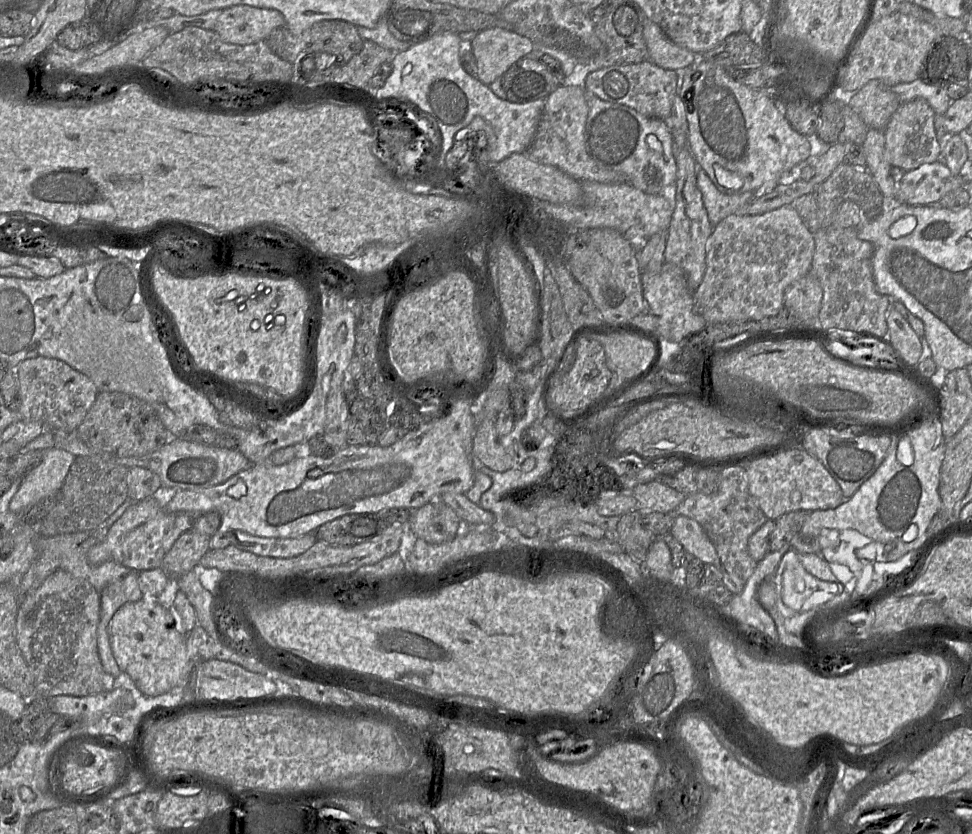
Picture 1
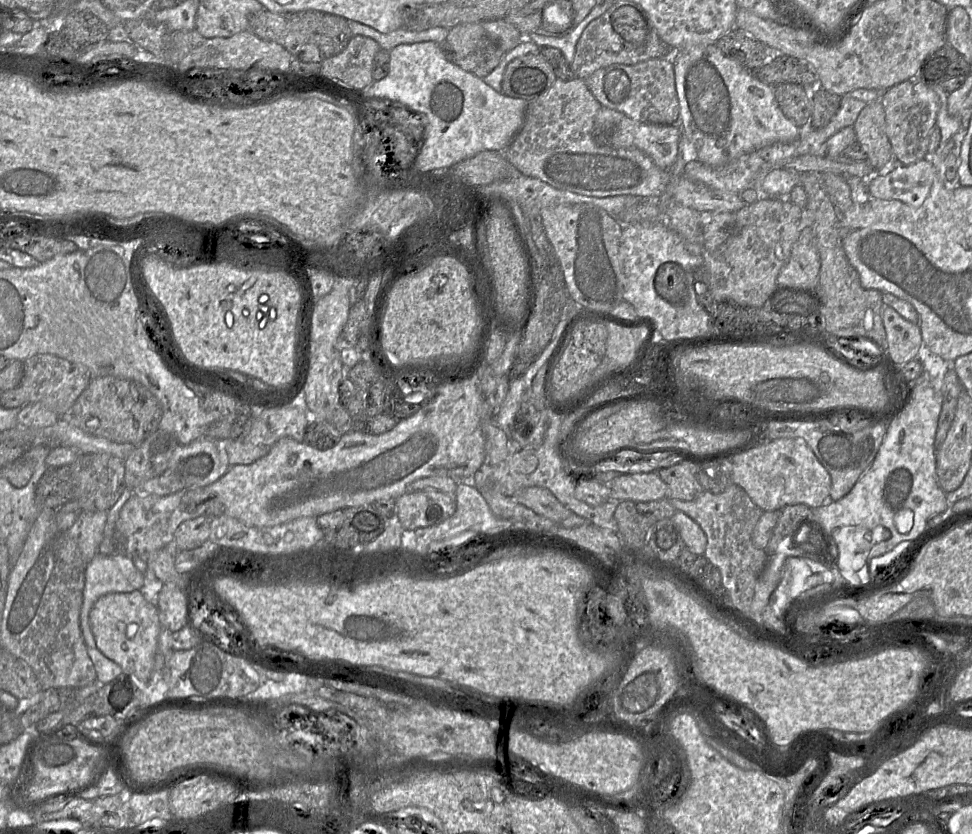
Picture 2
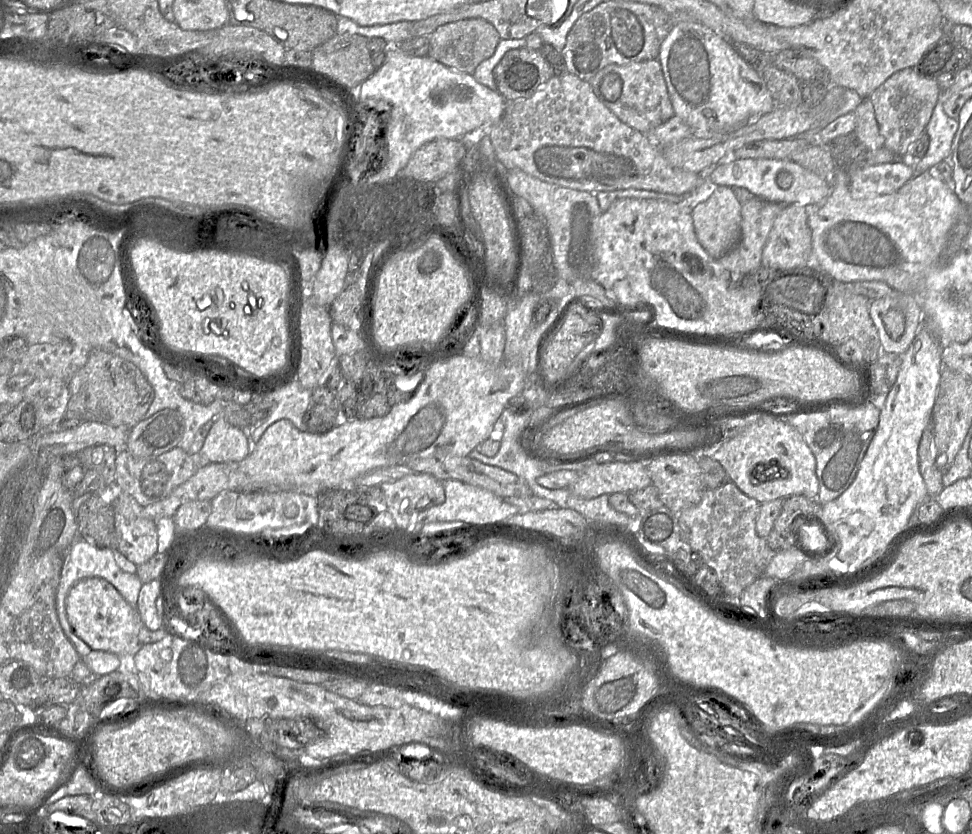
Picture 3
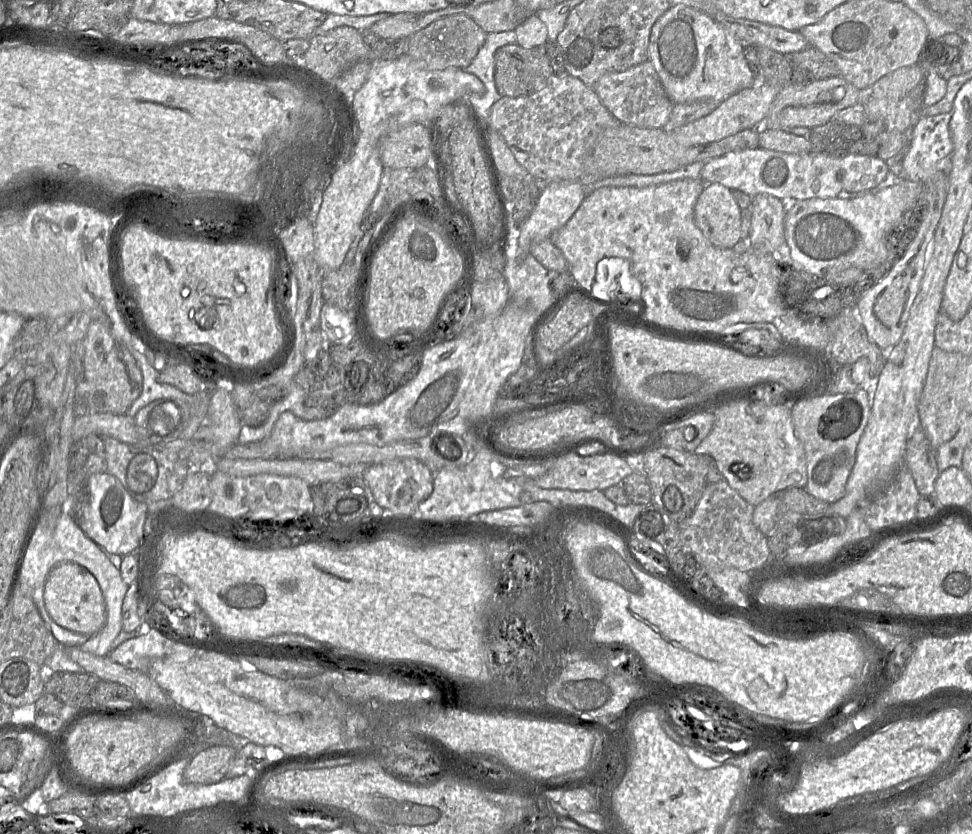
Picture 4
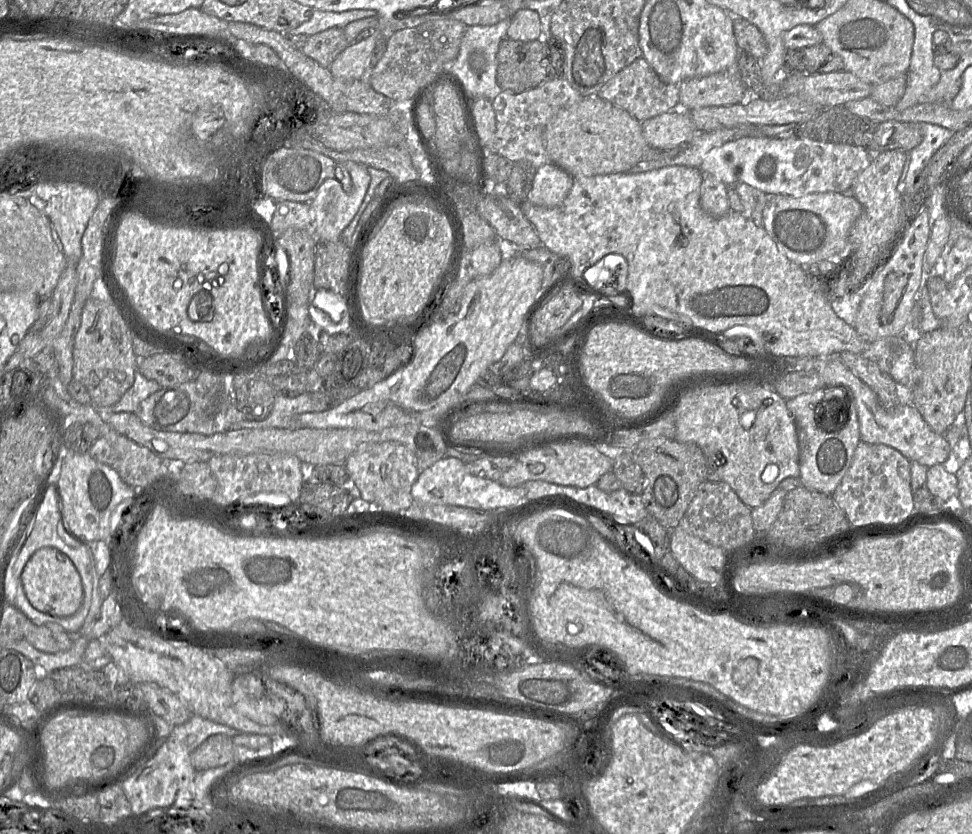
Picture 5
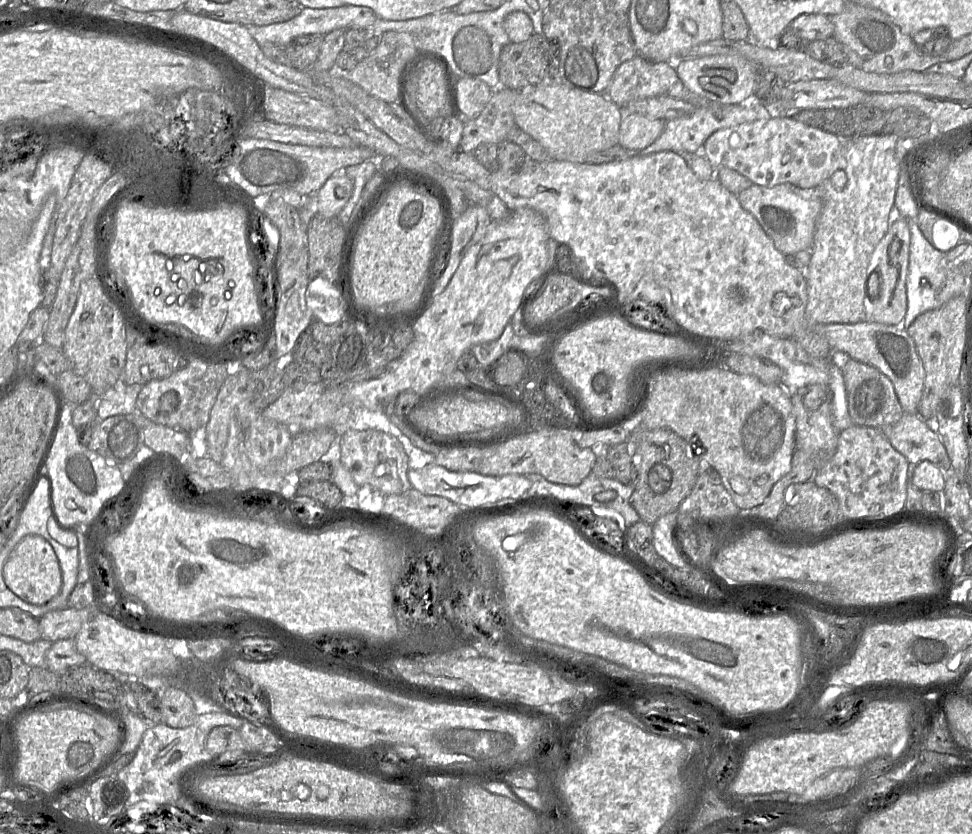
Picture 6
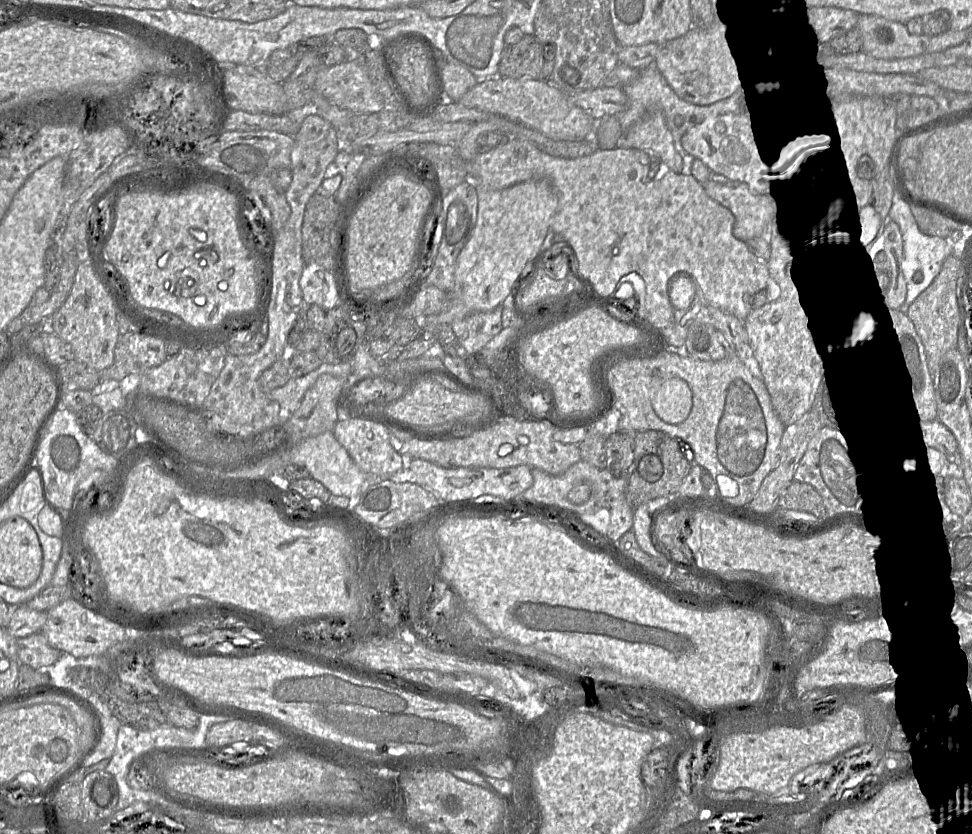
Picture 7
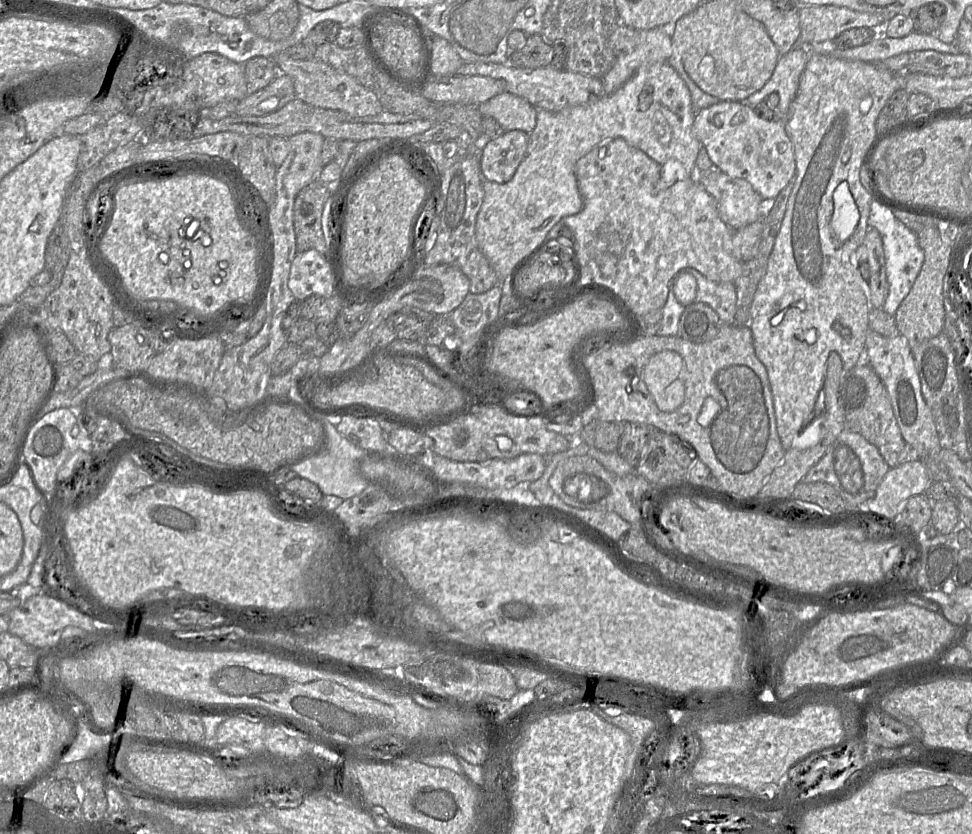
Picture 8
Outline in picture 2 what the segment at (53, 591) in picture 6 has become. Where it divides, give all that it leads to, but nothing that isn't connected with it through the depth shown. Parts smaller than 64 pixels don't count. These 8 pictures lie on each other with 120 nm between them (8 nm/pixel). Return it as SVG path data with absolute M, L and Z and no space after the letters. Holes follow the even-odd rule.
M139 590L130 593L109 593L96 600L89 613L89 623L99 651L122 668L122 672L148 682L154 673L158 641L163 630L157 607L149 603Z

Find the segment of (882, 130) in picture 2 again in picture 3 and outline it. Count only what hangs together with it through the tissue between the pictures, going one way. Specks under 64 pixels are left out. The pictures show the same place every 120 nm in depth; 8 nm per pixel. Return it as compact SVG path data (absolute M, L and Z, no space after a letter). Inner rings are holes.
M864 99L854 112L856 116L855 133L866 149L878 149L885 146L885 139L880 132L872 102Z

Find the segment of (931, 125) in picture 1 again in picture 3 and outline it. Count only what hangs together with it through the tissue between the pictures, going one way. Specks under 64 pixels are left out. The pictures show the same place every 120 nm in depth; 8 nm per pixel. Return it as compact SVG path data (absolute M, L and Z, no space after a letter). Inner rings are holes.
M906 68L891 75L868 99L872 102L885 146L897 156L904 156L910 144L925 131L940 96L935 79L922 76L916 68Z

